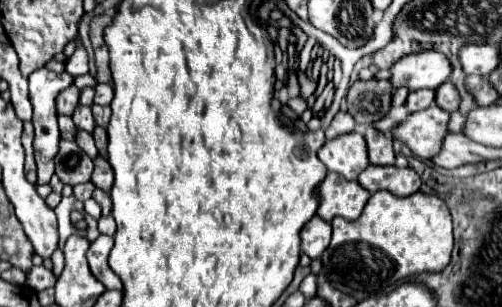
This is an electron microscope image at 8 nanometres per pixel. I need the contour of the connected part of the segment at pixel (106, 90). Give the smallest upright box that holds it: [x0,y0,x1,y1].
[95,83,113,105]

